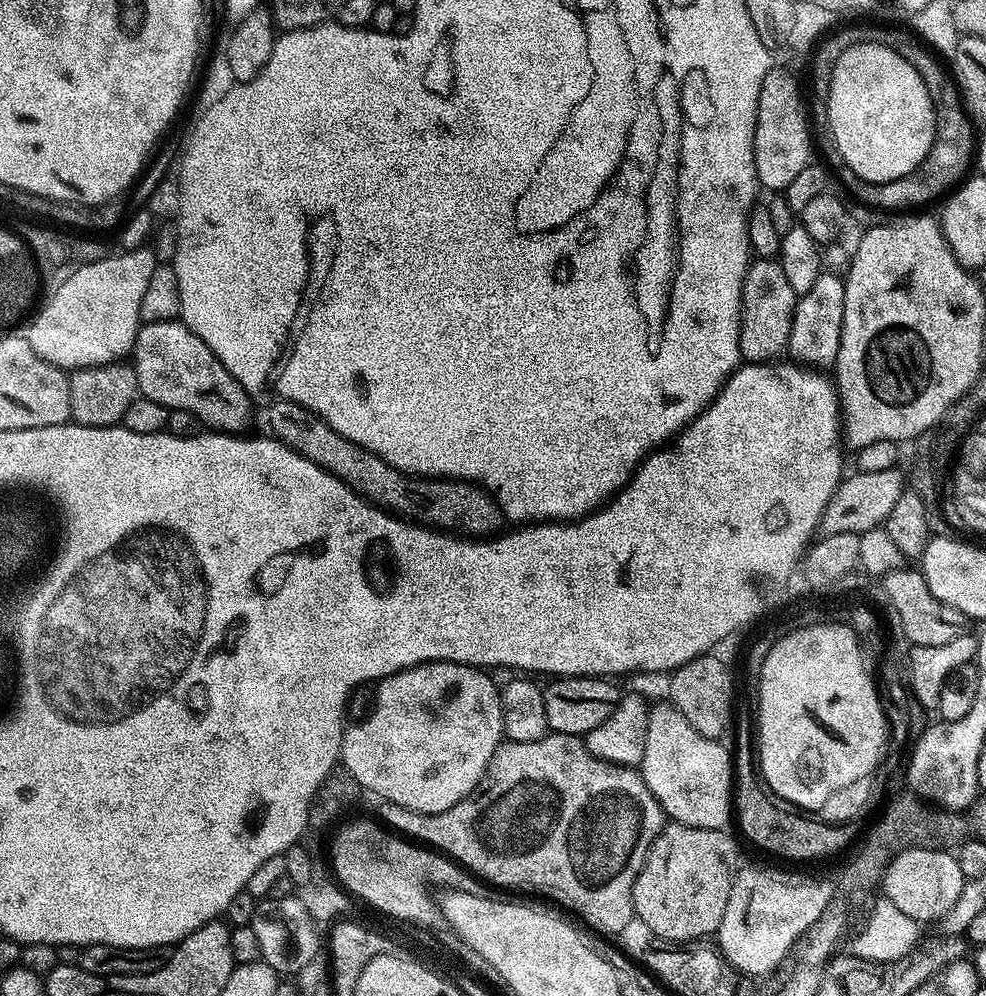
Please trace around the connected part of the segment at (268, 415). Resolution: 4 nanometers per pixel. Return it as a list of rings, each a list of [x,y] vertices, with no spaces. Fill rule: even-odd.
[[[276,398],[271,402],[273,404],[264,412],[268,428],[272,431],[269,433],[287,448],[294,449],[298,455],[343,480],[356,491],[357,496],[364,497],[369,504],[411,518],[433,530],[463,534],[468,538],[484,538],[499,533],[505,527],[504,513],[483,488],[467,480],[427,480],[405,476],[370,450],[342,438],[342,434],[326,426],[326,422],[322,422],[322,418],[310,410],[289,400]]]

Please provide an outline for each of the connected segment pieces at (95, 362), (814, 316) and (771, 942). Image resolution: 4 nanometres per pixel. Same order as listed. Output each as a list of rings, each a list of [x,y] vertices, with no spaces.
[[[147,247],[124,250],[119,254],[121,256],[105,255],[104,259],[98,262],[90,262],[90,266],[82,266],[82,270],[74,270],[74,274],[70,274],[70,278],[66,278],[66,282],[58,285],[49,295],[52,297],[45,302],[44,309],[31,317],[32,325],[29,326],[28,332],[26,331],[26,339],[30,342],[34,354],[38,354],[38,358],[55,368],[75,370],[115,364],[123,361],[133,351],[136,334],[142,325],[142,293],[146,291],[146,282],[150,282],[150,274],[154,274],[158,261],[155,251]]]
[[[828,270],[821,271],[818,282],[810,286],[805,296],[797,299],[787,355],[797,365],[808,370],[831,369],[838,358],[838,350],[842,342],[842,322],[845,310],[846,290],[843,279],[839,275],[836,277]]]
[[[741,867],[732,878],[726,914],[722,914],[718,933],[720,951],[745,976],[768,976],[787,958],[800,935],[817,921],[830,900],[832,887],[831,879],[819,880],[800,872]]]

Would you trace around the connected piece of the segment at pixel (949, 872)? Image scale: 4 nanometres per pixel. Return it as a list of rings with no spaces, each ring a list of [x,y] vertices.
[[[908,848],[888,862],[882,881],[883,899],[894,902],[906,918],[914,918],[917,925],[924,926],[931,920],[943,921],[944,915],[958,902],[966,877],[959,859],[951,851],[938,848]]]

